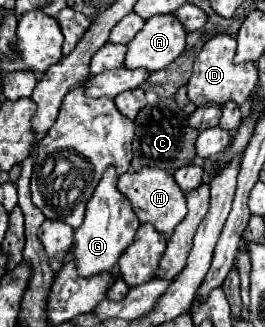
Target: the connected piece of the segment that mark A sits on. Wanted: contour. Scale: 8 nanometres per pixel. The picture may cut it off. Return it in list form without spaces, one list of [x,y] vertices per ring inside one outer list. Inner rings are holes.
[[[152,16],[134,40],[126,44],[124,68],[158,72],[174,62],[186,46],[186,30],[176,16]]]

